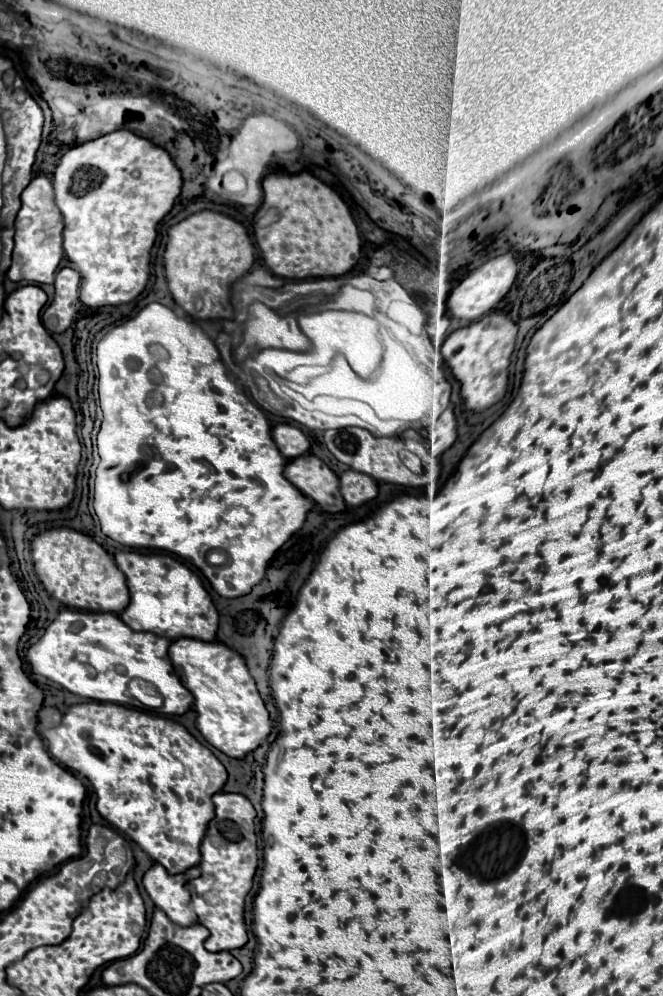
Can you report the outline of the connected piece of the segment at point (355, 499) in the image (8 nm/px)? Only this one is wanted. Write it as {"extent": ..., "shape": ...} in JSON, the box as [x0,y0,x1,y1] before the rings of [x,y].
{"extent":[340,469,378,507],"shape":[[[348,469],[340,475],[340,491],[350,507],[358,507],[378,495],[378,483],[370,475]]]}

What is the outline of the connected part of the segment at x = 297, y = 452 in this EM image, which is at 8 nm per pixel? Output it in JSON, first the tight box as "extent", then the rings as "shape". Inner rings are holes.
{"extent":[272,423,310,459],"shape":[[[280,423],[272,429],[272,439],[278,447],[278,451],[286,457],[286,459],[294,459],[294,457],[300,457],[308,451],[310,443],[306,439],[306,435],[294,427],[294,425],[288,425],[288,423]]]}

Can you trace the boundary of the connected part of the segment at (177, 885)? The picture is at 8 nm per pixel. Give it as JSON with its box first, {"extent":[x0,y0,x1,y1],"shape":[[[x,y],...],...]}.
{"extent":[144,863,196,927],"shape":[[[154,863],[144,875],[144,889],[172,923],[178,927],[190,927],[196,923],[196,913],[190,909],[190,893],[186,889],[188,877],[184,873],[170,875],[162,865]]]}

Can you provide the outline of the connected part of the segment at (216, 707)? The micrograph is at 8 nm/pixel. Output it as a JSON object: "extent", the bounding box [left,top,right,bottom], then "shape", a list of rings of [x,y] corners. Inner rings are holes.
{"extent":[170,637,272,759],"shape":[[[180,637],[170,643],[170,661],[172,661],[172,667],[174,667],[176,675],[180,677],[182,685],[194,695],[194,705],[196,705],[196,713],[198,713],[196,725],[210,745],[214,745],[228,757],[242,759],[270,735],[272,723],[270,723],[268,709],[266,709],[265,702],[256,689],[256,683],[246,667],[246,661],[242,659],[240,653],[232,651],[230,647],[226,647],[224,643],[218,643],[218,641],[204,643],[200,639]]]}

